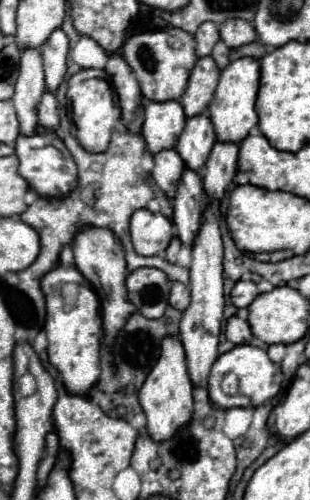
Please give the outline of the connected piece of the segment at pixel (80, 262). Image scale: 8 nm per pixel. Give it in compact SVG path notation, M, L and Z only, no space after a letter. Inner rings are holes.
M86 227L82 229L72 243L72 251L74 251L74 263L76 269L92 283L92 287L96 289L98 297L100 297L100 305L102 305L102 319L104 319L104 343L112 349L114 339L118 335L118 331L124 327L124 323L128 321L128 317L134 313L134 305L128 301L126 295L126 261L124 261L124 251L120 247L120 243L116 241L114 233L108 229L96 229L96 227Z

